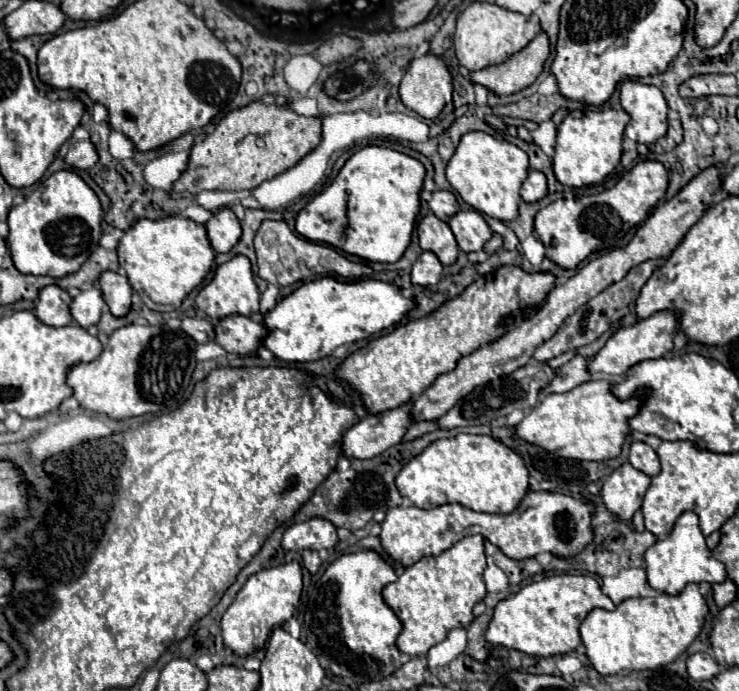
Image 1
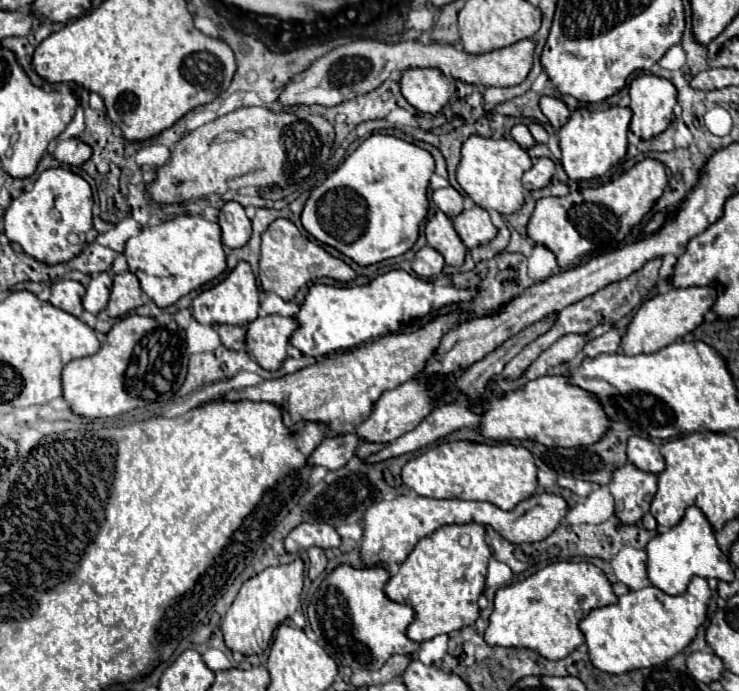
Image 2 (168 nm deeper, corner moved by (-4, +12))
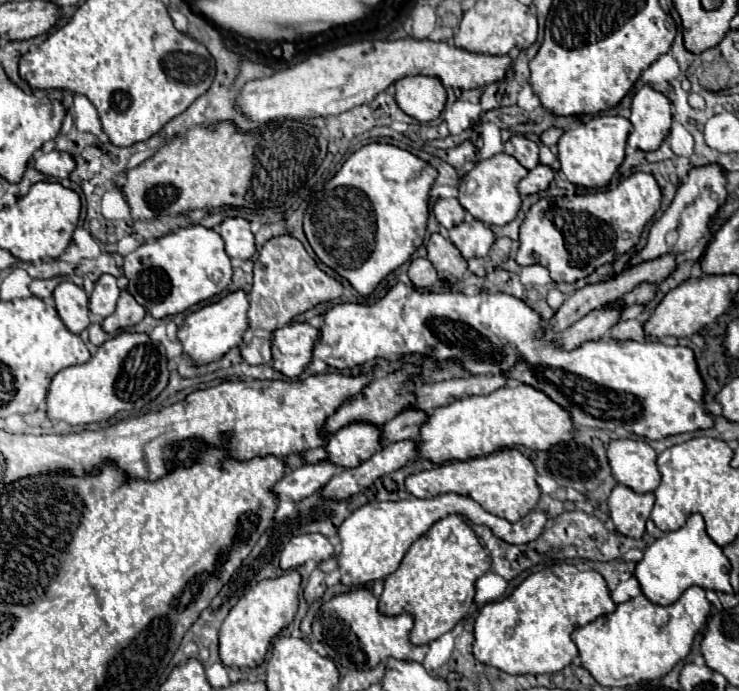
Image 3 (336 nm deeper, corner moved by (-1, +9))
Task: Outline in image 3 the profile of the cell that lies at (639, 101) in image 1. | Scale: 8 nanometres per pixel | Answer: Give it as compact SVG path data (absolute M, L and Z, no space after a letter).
M644 85L632 97L630 123L634 129L628 137L628 145L642 151L656 151L670 131L672 105L666 95Z

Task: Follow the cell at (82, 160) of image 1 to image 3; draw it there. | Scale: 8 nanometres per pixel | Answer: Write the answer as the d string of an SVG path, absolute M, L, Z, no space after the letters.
M50 151L50 153L42 155L42 157L38 157L34 161L34 167L36 167L36 171L40 171L44 175L50 175L54 179L64 179L74 171L76 163L68 153Z

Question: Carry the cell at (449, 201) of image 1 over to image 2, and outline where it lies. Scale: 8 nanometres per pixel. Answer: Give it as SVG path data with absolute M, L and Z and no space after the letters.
M439 188L433 192L433 202L439 210L443 210L449 218L457 216L463 210L463 196L455 188Z

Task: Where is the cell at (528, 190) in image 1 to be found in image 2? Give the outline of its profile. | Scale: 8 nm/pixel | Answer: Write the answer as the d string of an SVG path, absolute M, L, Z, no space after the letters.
M539 158L531 170L525 172L523 176L523 186L527 190L539 190L539 188L545 188L551 180L555 172L555 164L549 160L549 158Z

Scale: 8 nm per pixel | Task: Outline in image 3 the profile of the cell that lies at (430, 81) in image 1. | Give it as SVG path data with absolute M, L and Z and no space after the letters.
M404 77L396 81L396 103L410 117L426 123L434 121L447 100L446 89L436 77Z

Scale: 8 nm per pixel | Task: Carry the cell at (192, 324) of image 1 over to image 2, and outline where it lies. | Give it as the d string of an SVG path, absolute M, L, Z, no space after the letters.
M213 324L215 332L221 336L221 342L231 350L245 350L245 328L231 324Z

